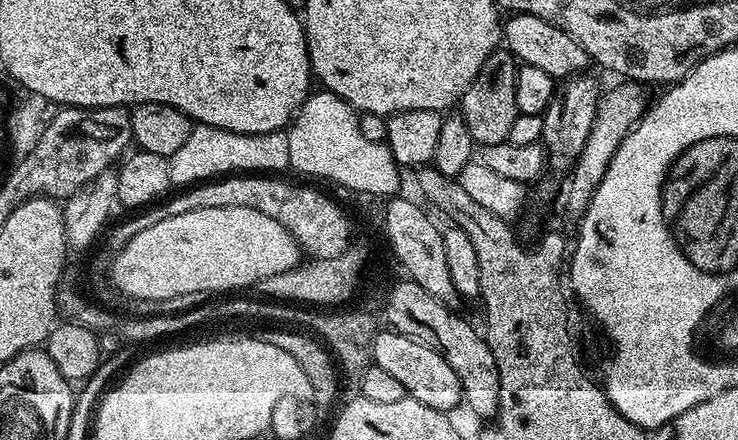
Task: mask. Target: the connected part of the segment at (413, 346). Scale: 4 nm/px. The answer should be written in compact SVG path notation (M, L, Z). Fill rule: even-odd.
M391 330L377 331L376 337L372 340L372 363L382 366L382 370L387 370L393 378L398 378L407 395L434 410L452 414L456 407L461 407L464 391L458 374L450 370L444 353L435 352L422 342Z

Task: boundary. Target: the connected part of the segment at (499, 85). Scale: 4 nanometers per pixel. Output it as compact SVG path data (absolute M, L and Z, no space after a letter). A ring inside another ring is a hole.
M501 46L482 62L482 70L470 82L464 91L464 97L458 105L459 115L463 116L466 126L470 126L470 134L477 145L503 144L510 134L510 126L514 126L514 118L520 115L518 110L518 94L516 93L516 74L518 61L507 47Z

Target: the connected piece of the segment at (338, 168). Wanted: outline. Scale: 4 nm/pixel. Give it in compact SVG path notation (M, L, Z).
M327 90L313 91L305 100L299 112L292 118L286 131L290 142L290 165L308 176L321 176L325 182L341 183L351 190L366 191L377 198L392 198L400 188L401 165L396 163L394 154L388 149L387 143L371 140L362 134L360 116L355 108Z

